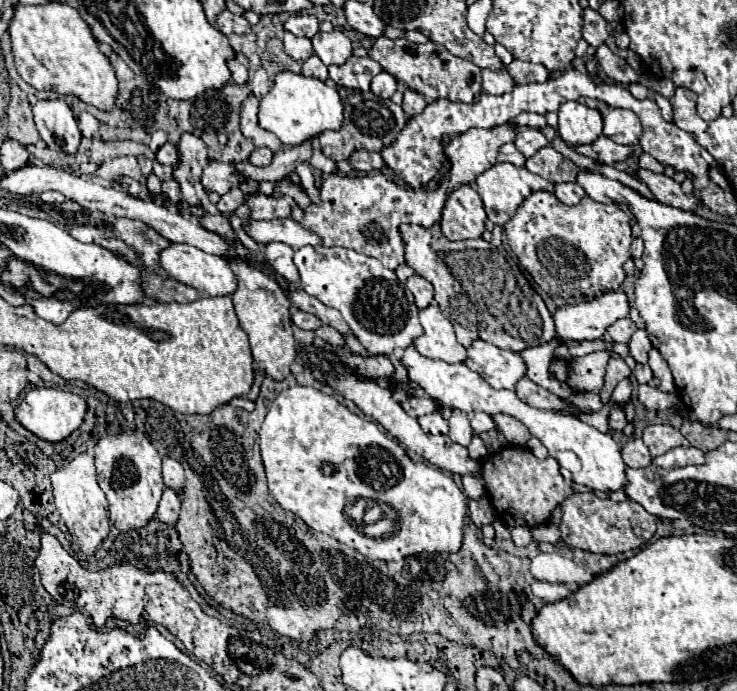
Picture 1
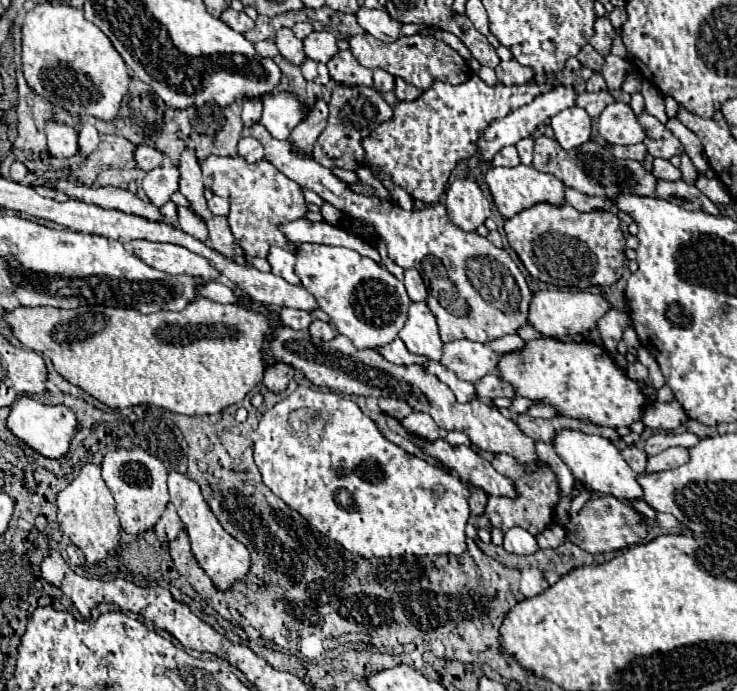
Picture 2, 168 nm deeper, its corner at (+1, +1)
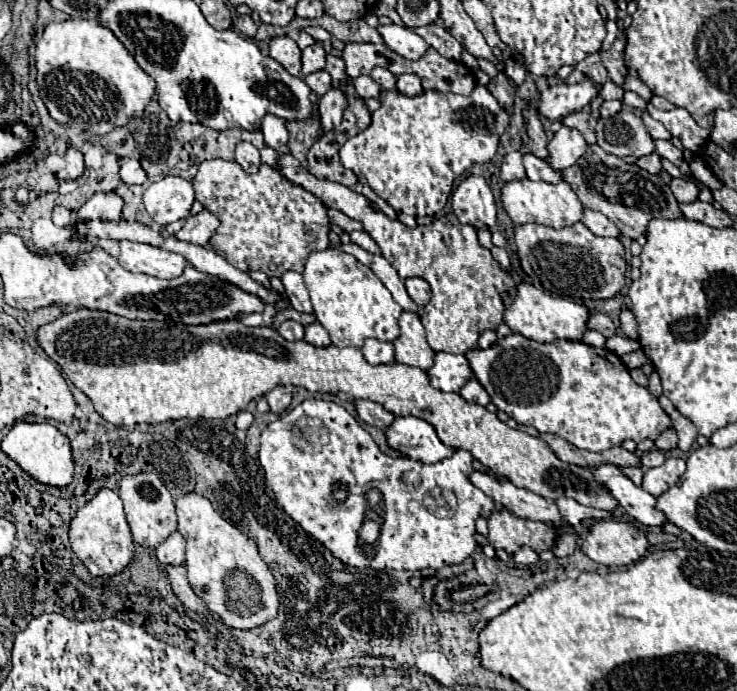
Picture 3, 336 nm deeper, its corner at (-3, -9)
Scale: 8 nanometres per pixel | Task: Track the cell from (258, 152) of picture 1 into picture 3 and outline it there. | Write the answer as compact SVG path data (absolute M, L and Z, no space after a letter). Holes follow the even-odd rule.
M239 142L235 148L235 162L241 164L241 168L249 174L259 170L261 160L259 160L259 150L251 142Z

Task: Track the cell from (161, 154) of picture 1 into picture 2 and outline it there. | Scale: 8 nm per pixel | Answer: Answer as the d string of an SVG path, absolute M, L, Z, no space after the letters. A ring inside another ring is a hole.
M137 146L135 150L135 160L137 160L137 168L141 170L153 170L153 168L159 168L161 166L161 160L163 160L163 152L159 152L157 148L151 148L151 146Z

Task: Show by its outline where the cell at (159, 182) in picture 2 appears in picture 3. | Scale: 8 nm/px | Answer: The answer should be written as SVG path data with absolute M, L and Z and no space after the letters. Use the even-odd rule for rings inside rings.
M167 176L151 184L143 194L143 202L149 216L161 226L187 218L193 200L195 192L191 182L179 176Z

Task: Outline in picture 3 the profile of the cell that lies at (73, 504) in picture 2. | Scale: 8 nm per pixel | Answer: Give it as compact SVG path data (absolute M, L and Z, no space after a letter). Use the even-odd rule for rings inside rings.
M101 488L97 496L91 502L87 502L71 520L69 540L71 540L73 552L93 576L109 578L119 574L131 562L135 554L135 544L131 538L131 528L125 518L123 502L117 496L117 492L109 488Z

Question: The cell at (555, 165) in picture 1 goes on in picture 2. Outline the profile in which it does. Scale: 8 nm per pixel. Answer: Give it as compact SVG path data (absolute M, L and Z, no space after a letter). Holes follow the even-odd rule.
M539 136L535 140L535 152L533 152L533 168L545 174L553 174L557 180L561 180L565 186L575 188L583 194L589 196L601 196L601 198L611 198L617 192L631 192L639 196L655 196L655 176L647 172L641 162L635 160L617 160L611 154L605 152L605 148L593 140L587 144L573 148L573 150L563 150L559 148L557 140L551 140L547 136Z

